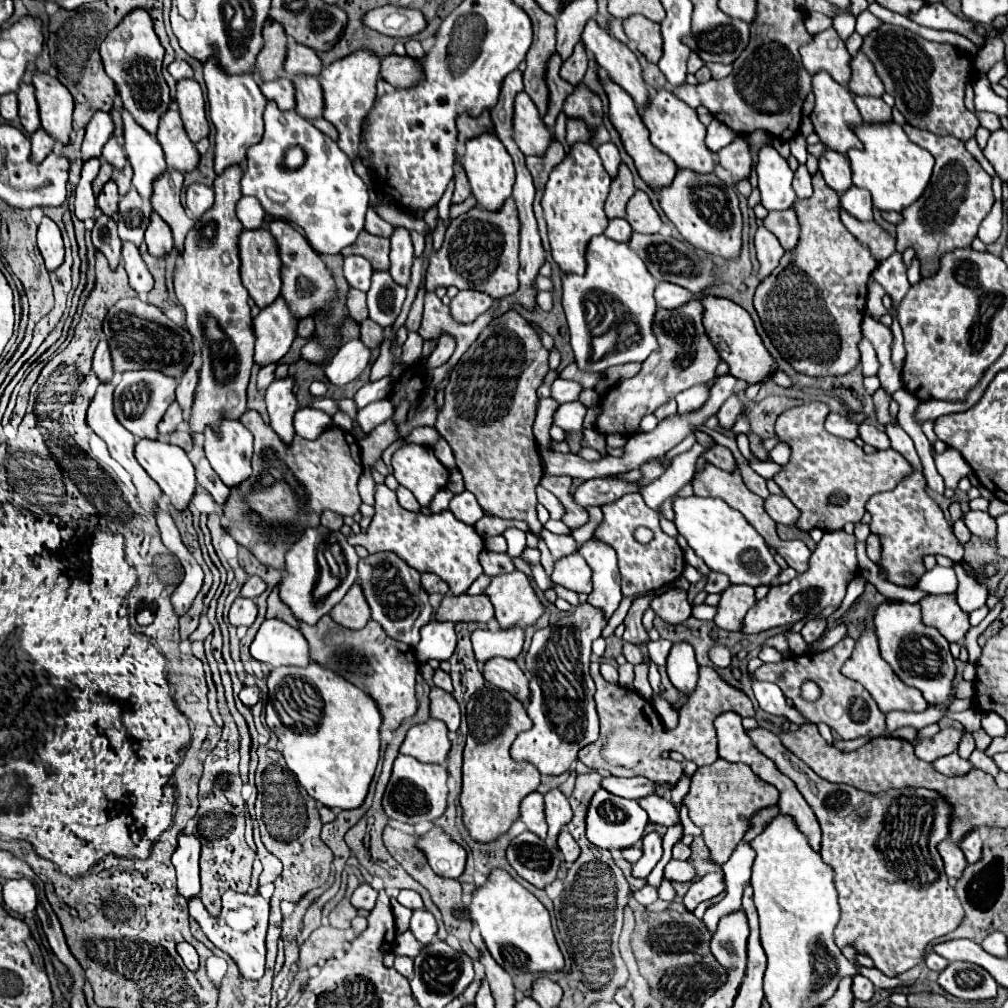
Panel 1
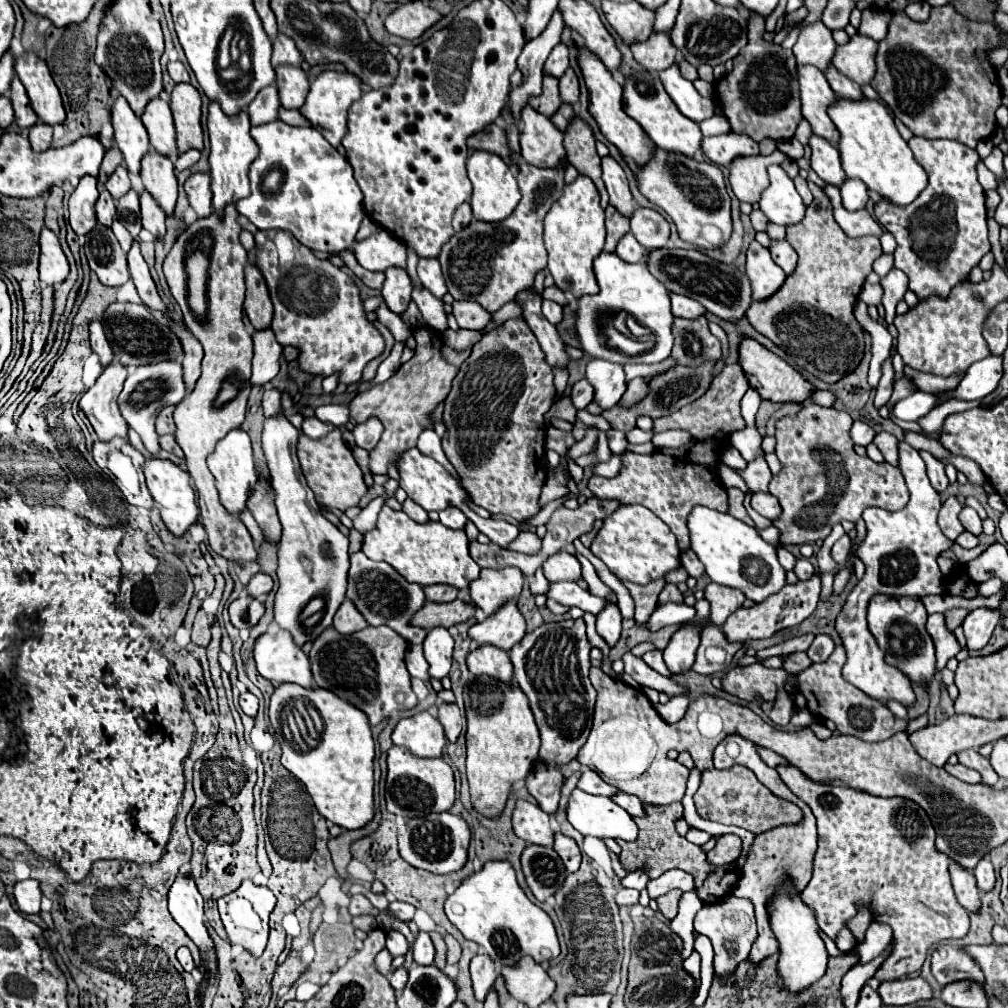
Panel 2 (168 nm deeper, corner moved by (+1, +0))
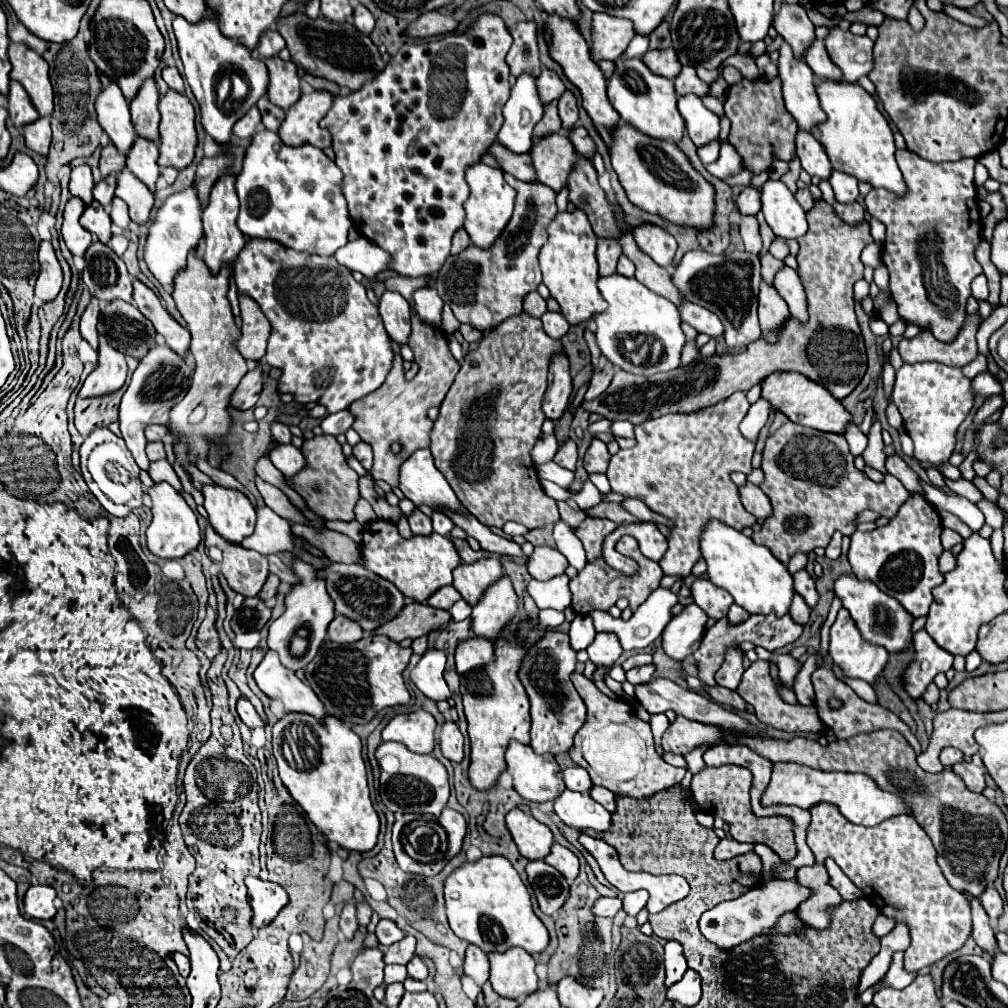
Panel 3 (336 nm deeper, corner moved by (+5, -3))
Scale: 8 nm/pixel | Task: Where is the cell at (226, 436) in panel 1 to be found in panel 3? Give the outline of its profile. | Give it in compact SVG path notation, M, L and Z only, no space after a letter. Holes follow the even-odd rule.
M202 484L204 508L210 524L226 540L240 544L244 536L254 532L256 510L246 494L236 488L224 488L220 484Z

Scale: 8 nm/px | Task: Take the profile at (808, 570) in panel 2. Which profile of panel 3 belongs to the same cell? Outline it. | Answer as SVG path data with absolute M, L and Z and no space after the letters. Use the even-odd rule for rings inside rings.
M800 570L794 574L794 590L806 600L808 606L814 606L818 602L818 592L814 588L814 580L806 570Z

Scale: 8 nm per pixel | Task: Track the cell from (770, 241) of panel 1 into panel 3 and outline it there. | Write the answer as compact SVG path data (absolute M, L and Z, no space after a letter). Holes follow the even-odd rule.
M760 280L758 316L760 316L762 334L770 342L774 342L774 334L780 330L780 326L788 318L788 304L780 296L780 292L772 284L768 284L766 280Z

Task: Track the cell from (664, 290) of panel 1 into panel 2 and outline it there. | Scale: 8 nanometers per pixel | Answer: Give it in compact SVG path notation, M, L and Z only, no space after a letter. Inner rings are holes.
M670 293L670 301L672 301L672 313L676 317L698 319L700 315L706 315L706 307L702 303L696 303L696 299L692 299L692 297Z

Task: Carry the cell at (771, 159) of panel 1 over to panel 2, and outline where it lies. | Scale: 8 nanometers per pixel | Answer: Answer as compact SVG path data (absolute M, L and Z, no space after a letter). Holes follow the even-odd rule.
M780 165L768 167L770 175L770 187L762 193L760 209L766 213L766 217L776 225L796 225L804 219L804 203L792 183L792 179L786 175L786 171Z

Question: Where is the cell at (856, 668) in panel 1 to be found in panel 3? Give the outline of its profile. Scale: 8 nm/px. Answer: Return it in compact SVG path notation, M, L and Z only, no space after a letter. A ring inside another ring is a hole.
M840 610L830 628L830 656L846 678L860 678L876 684L876 678L888 664L888 652L862 640L848 610Z

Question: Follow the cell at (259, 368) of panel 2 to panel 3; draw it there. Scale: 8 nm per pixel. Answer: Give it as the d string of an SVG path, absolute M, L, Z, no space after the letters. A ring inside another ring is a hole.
M256 364L256 368L248 370L240 380L236 394L232 394L232 406L240 410L252 408L260 396L260 390L262 390L262 368L260 364Z

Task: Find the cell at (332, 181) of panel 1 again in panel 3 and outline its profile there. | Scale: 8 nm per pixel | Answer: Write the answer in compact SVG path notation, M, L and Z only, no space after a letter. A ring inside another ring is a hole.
M266 128L258 130L244 154L242 172L236 178L236 192L240 198L240 214L238 228L242 234L250 238L270 238L278 240L282 246L308 252L332 256L338 248L348 242L348 230L352 226L346 198L340 190L342 170L336 168L334 160L330 160L320 148L304 144L304 146L288 146L276 132Z

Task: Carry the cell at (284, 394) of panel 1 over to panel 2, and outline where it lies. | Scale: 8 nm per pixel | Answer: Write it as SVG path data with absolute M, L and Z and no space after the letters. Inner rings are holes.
M280 413L280 417L270 417L264 421L264 435L262 435L262 449L268 461L272 489L276 493L276 509L282 523L282 539L278 547L278 579L280 587L274 599L274 619L280 629L290 631L294 643L302 647L306 641L314 641L326 627L332 625L332 617L346 595L348 585L348 537L342 535L322 513L314 499L314 493L308 489L306 479L300 471L300 463L296 457L296 441L298 429ZM302 557L310 559L312 571L306 571L302 565ZM322 597L324 599L324 621L320 621L310 635L304 633L300 625L300 613L308 605L310 599Z

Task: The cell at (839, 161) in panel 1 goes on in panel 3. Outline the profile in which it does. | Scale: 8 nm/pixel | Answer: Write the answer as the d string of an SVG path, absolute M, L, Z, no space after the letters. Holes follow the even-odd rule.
M800 130L796 134L796 154L802 162L802 168L810 176L818 176L820 180L828 180L832 174L832 164L830 158L824 150L824 146L816 140L812 132Z

